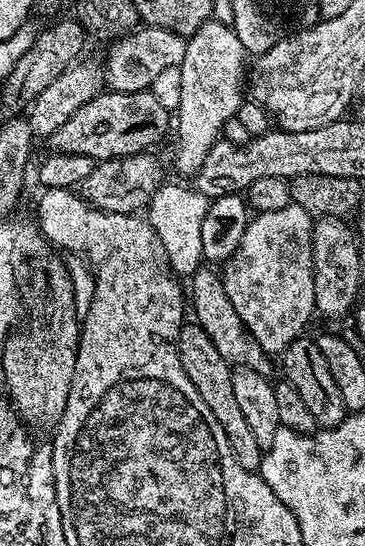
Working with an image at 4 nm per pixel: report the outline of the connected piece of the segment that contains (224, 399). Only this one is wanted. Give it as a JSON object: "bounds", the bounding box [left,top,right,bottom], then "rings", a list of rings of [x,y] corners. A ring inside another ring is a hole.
{"bounds":[177,324,263,472],"rings":[[[196,324],[182,325],[177,337],[177,351],[179,364],[183,364],[183,372],[187,372],[187,380],[195,384],[199,396],[203,396],[203,404],[207,404],[207,408],[215,412],[215,420],[219,420],[231,444],[231,452],[235,460],[239,460],[243,468],[254,472],[260,471],[263,447],[259,444],[259,440],[255,440],[255,435],[251,432],[247,420],[243,420],[243,411],[240,410],[235,400],[235,391],[231,389],[234,367],[230,366],[227,360],[223,360],[223,356],[219,356],[215,344],[211,344],[211,336],[207,336],[207,332],[203,332],[203,328]]]}

